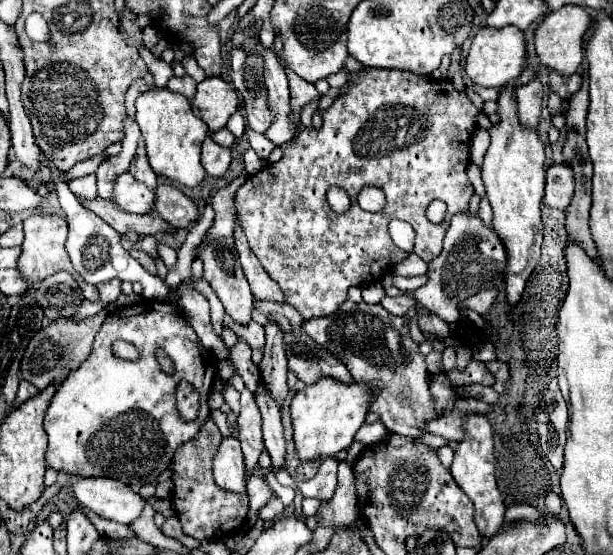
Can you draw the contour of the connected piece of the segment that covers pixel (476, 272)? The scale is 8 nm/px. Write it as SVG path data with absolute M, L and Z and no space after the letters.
M471 213L455 215L445 235L443 253L429 263L427 283L419 287L413 295L417 303L429 313L441 317L447 323L457 323L461 301L469 299L471 295L483 289L491 287L501 289L505 279L505 265L507 265L507 253L495 231L485 227L483 221L479 217L473 217Z

